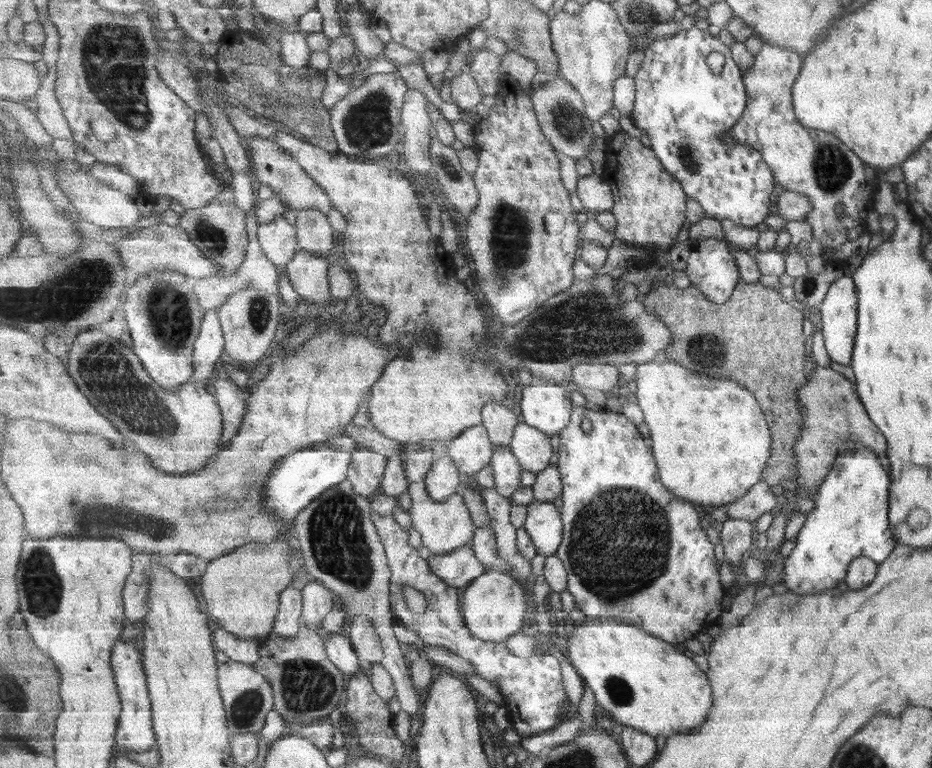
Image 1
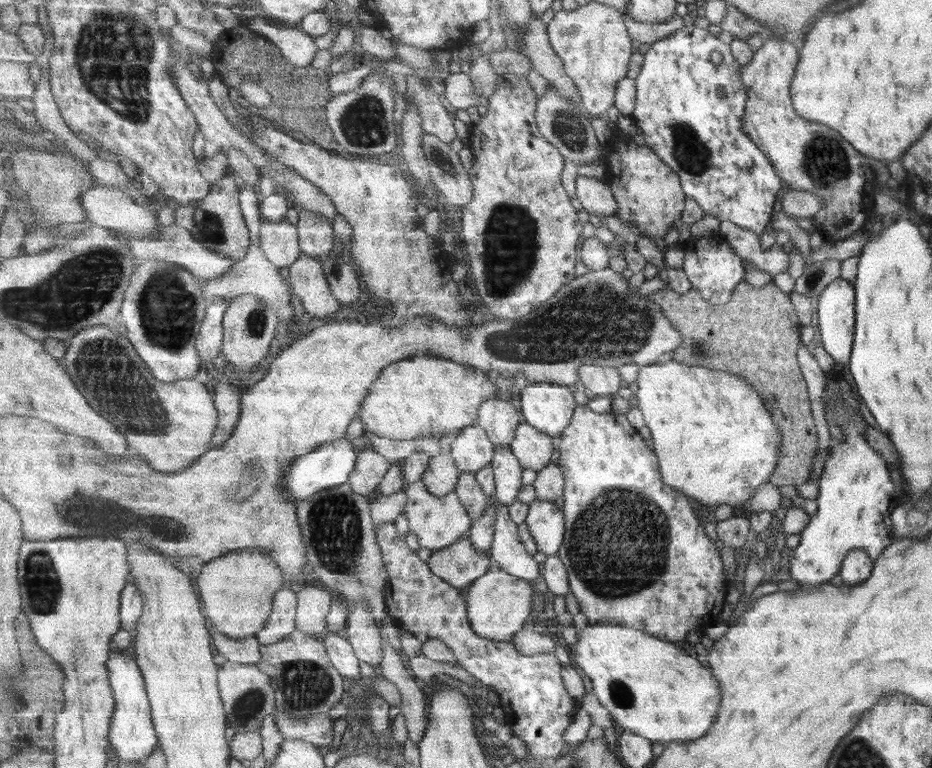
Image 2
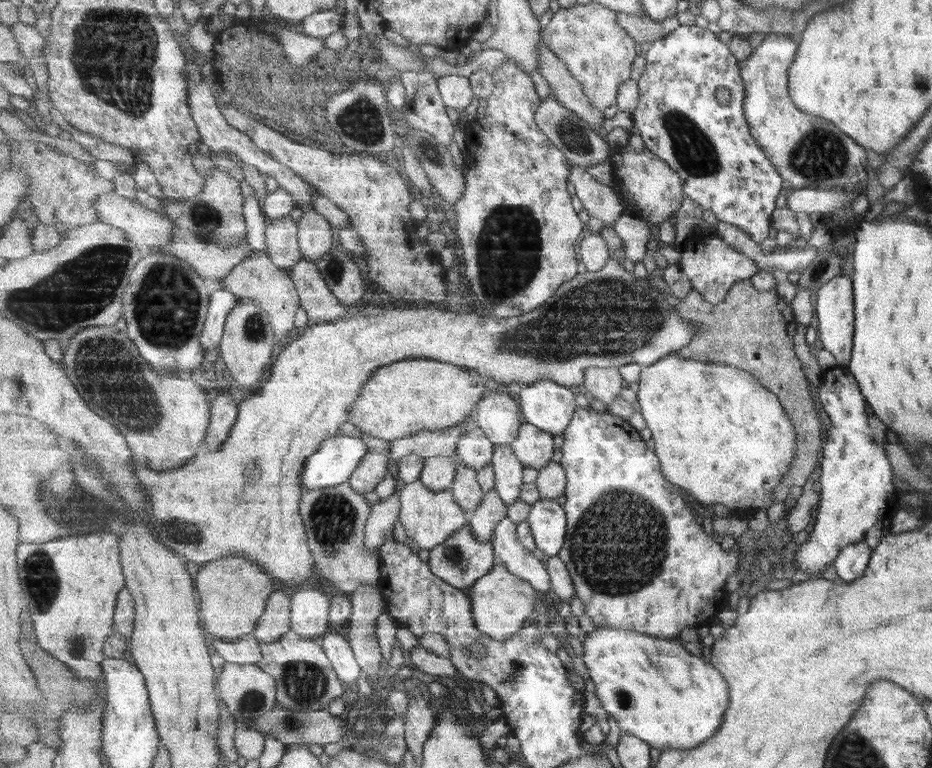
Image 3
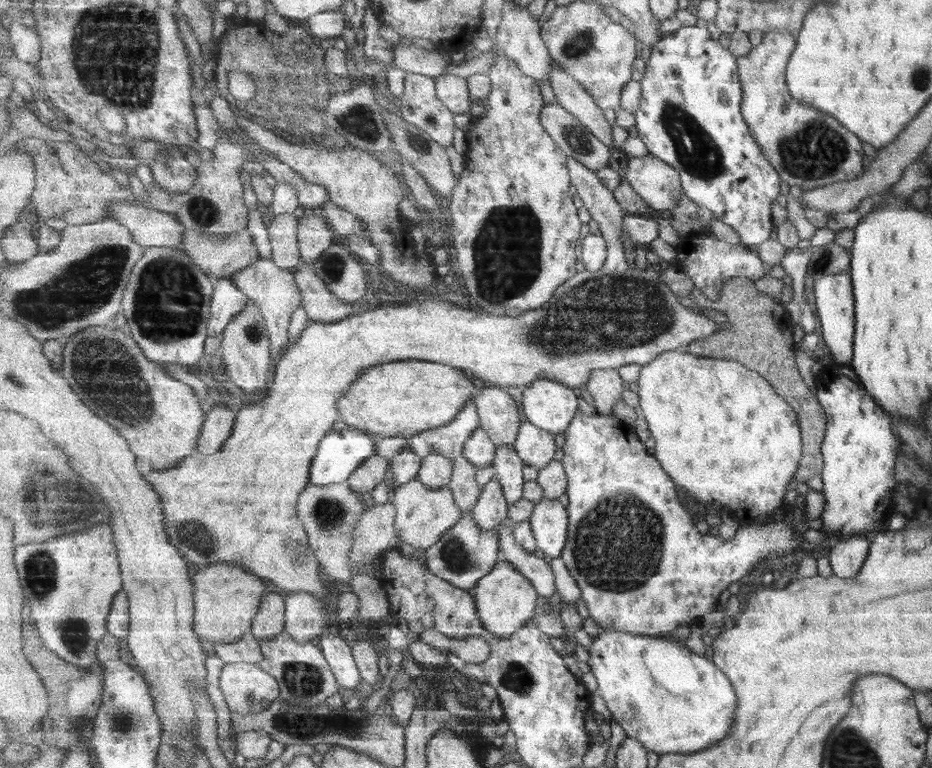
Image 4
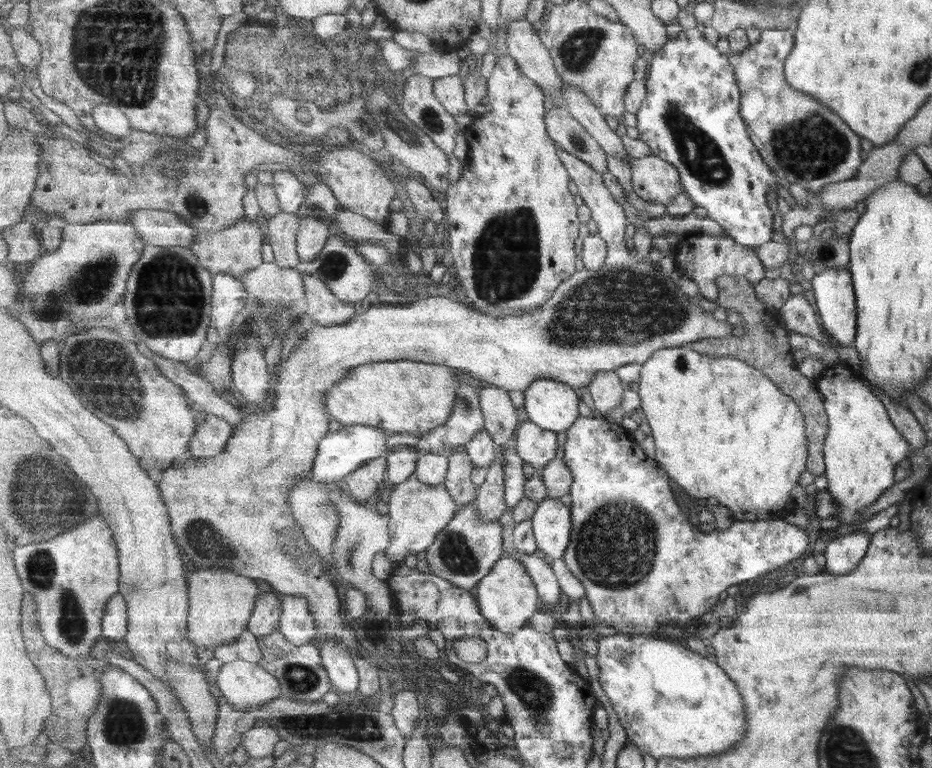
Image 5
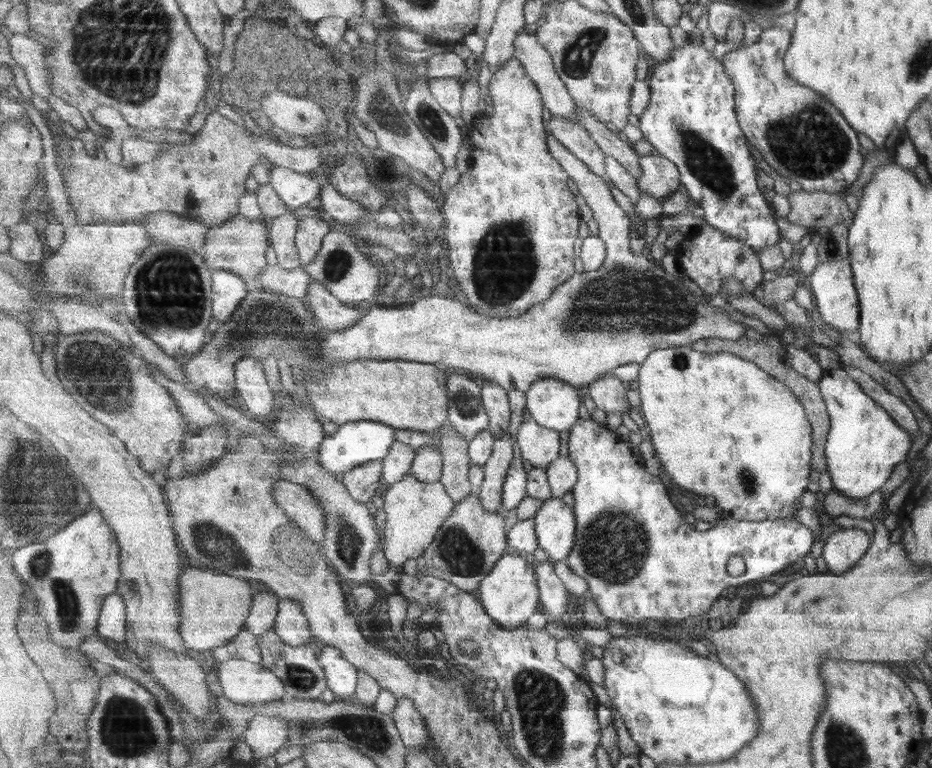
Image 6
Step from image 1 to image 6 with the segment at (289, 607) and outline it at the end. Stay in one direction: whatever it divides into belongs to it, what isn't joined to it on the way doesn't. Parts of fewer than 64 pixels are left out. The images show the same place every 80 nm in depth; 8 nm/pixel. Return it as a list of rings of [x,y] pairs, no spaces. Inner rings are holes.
[[[271,591],[254,596],[245,628],[260,637],[274,630],[279,612],[280,598]]]

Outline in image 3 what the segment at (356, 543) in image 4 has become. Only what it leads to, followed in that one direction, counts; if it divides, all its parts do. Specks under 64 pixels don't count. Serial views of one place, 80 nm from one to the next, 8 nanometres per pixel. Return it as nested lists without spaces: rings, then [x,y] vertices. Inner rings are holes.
[[[395,493],[372,506],[366,527],[366,545],[369,550],[379,552],[380,546],[392,535],[395,522],[399,521],[401,505],[400,494]]]

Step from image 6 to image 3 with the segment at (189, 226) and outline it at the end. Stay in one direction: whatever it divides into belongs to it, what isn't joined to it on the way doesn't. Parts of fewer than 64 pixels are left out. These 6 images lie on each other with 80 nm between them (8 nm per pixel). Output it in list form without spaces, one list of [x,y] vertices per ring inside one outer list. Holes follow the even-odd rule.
[[[115,191],[97,197],[94,200],[94,207],[97,209],[99,221],[124,230],[131,240],[145,250],[152,250],[155,247],[170,243],[173,229],[179,227],[166,213],[150,210],[137,200],[123,197],[123,195],[116,194]]]

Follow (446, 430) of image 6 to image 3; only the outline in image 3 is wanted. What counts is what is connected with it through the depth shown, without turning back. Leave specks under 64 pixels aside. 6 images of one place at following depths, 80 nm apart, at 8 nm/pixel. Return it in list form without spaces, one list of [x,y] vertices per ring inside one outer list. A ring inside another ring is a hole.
[[[458,465],[455,483],[451,488],[456,501],[464,509],[467,518],[471,518],[478,512],[484,496],[481,486],[478,482],[478,471],[473,468],[467,468],[465,465]]]

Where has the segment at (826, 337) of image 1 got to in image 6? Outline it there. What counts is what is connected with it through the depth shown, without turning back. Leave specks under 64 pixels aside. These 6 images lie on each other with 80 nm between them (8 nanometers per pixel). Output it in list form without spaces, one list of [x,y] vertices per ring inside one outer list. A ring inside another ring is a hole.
[[[831,259],[817,263],[813,272],[809,275],[811,294],[815,298],[815,306],[819,312],[821,320],[831,326],[833,330],[843,332],[857,332],[858,321],[858,302],[852,281],[852,272],[849,259]]]

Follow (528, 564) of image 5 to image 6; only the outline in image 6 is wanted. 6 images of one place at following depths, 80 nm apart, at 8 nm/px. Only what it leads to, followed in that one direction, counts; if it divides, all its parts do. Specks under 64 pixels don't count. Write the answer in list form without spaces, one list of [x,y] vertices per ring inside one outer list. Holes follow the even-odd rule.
[[[534,560],[532,563],[535,564],[536,575],[540,577],[541,610],[555,621],[565,623],[568,620],[571,593],[567,591],[565,583],[559,578],[551,561]]]

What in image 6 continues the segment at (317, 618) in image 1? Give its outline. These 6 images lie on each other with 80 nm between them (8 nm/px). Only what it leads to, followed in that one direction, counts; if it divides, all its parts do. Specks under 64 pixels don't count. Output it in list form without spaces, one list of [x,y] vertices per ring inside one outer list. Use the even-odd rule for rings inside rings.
[[[293,599],[280,600],[274,630],[287,644],[293,646],[309,644],[315,638],[303,607]]]

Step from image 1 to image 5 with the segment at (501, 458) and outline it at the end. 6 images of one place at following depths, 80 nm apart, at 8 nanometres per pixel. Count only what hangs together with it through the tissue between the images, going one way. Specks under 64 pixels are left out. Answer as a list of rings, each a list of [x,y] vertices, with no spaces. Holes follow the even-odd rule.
[[[511,444],[503,450],[505,457],[505,485],[506,485],[506,503],[509,511],[517,507],[526,497],[526,484],[528,480],[523,474],[523,458],[518,456],[514,446]]]

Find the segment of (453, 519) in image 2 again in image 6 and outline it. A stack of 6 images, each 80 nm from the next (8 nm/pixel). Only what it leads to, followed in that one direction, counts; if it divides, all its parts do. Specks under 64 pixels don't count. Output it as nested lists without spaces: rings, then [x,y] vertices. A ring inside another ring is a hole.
[[[412,472],[407,473],[405,479],[389,486],[383,499],[386,514],[383,551],[388,562],[402,567],[409,558],[422,556],[436,539],[438,530],[452,516],[456,503],[441,482],[419,481]]]

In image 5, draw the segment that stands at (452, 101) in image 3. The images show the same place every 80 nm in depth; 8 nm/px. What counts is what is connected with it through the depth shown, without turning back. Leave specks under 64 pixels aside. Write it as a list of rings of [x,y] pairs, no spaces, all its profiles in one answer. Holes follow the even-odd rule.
[[[457,75],[434,79],[434,91],[439,102],[453,116],[469,114],[464,79]]]

